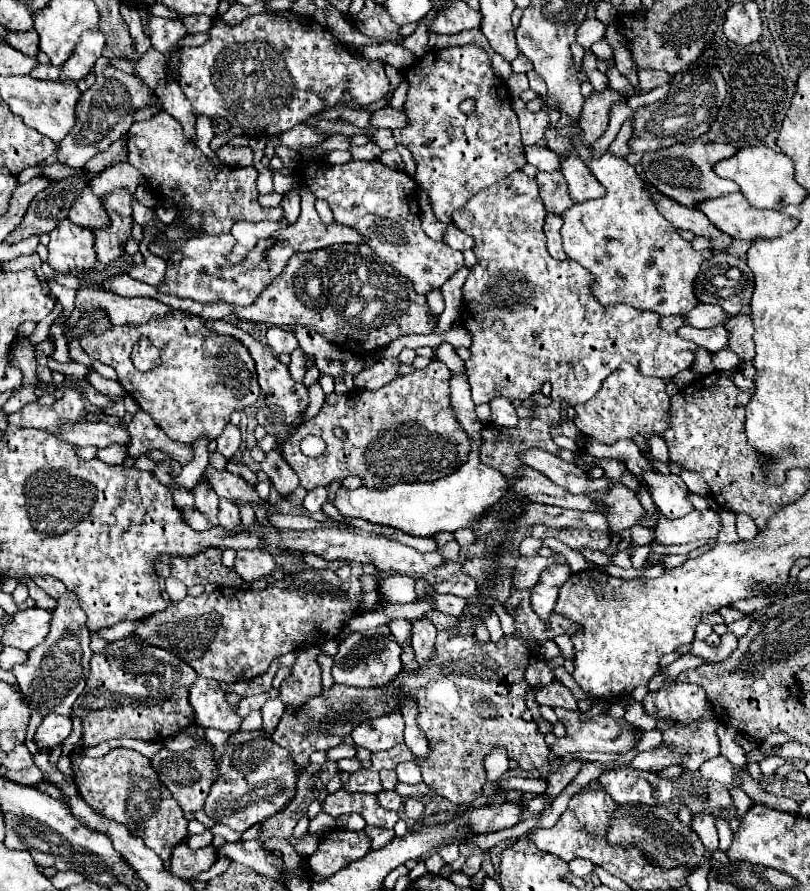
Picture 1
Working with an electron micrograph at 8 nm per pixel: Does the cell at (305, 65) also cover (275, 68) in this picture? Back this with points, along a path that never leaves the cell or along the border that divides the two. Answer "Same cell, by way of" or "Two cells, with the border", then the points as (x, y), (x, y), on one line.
Same cell, by way of (284, 54)

